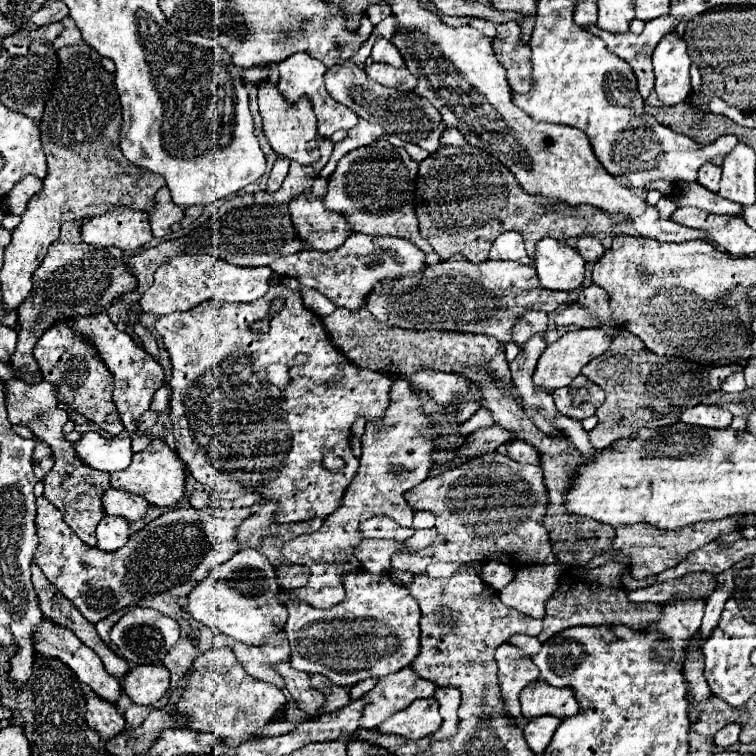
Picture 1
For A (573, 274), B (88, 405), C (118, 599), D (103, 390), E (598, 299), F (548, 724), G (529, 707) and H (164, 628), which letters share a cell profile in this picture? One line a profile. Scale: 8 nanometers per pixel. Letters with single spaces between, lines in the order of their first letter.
A
B D
C
E
F
G
H

